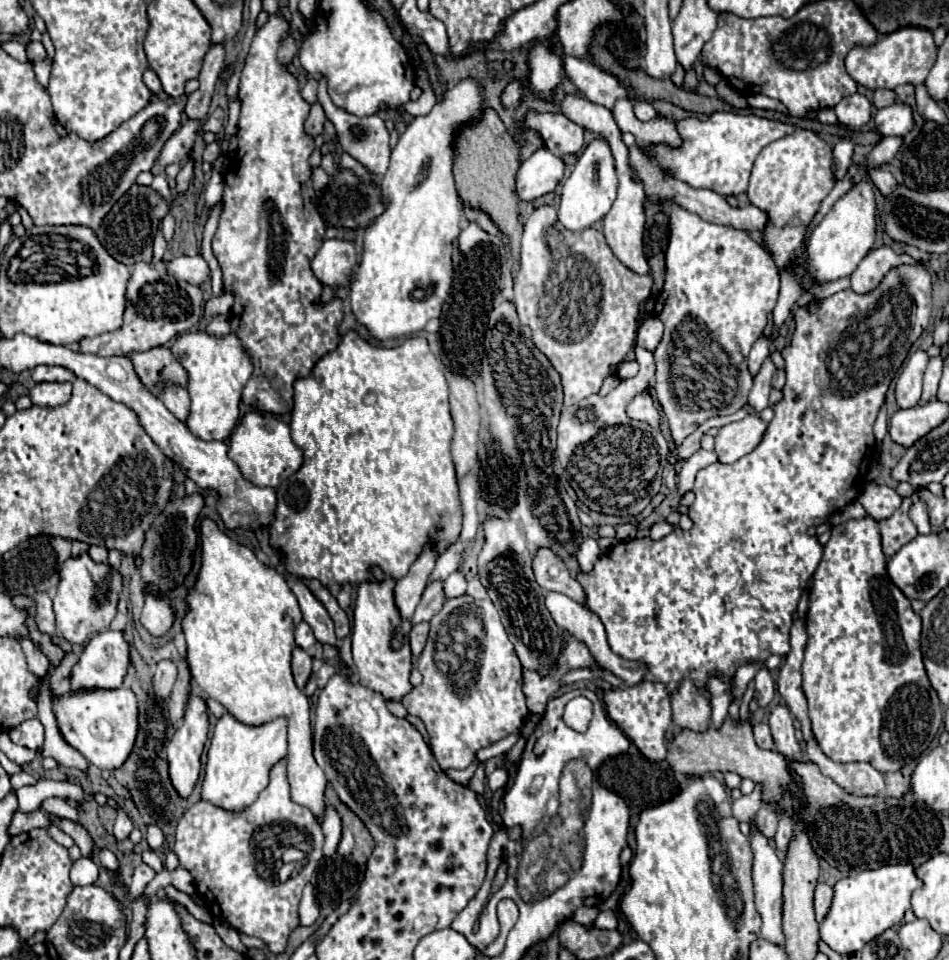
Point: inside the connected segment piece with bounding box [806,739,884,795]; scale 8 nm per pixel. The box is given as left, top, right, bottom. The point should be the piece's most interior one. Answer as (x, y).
(859, 778)

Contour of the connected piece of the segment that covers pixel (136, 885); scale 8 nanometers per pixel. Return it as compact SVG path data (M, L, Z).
M142 863L134 869L134 877L130 883L130 899L136 899L144 891L144 887L152 881L152 873L156 873L156 871L152 867L148 867L146 863Z

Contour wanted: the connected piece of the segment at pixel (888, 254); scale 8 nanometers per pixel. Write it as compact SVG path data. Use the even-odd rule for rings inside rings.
M880 247L880 249L872 249L856 267L856 271L852 273L852 291L854 293L870 293L872 289L876 289L880 285L880 281L884 279L884 275L892 269L892 267L900 267L900 265L916 265L916 261L908 255L900 255L890 247Z

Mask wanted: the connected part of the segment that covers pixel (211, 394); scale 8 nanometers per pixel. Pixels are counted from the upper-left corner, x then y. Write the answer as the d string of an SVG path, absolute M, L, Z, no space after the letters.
M198 329L194 333L180 335L172 345L172 353L174 357L178 357L178 361L188 371L190 377L188 393L192 405L190 405L190 417L186 421L188 429L204 441L212 439L226 441L226 437L230 437L234 425L238 423L242 389L254 371L248 349L240 343L236 333L210 335Z

